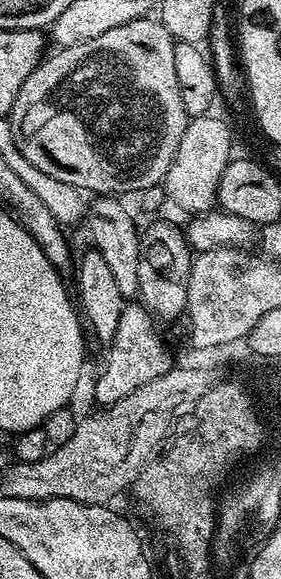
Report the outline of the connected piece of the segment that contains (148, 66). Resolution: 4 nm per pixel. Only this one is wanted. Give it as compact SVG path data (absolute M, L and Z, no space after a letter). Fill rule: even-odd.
M146 17L107 29L107 33L92 38L91 42L97 43L97 47L117 47L117 51L121 51L117 59L125 59L125 63L110 63L111 76L125 75L127 83L137 83L137 87L133 87L133 99L141 99L141 95L149 91L149 103L153 103L153 107L133 107L133 99L129 99L129 131L121 131L121 139L113 143L113 155L109 155L107 146L98 136L96 139L89 127L79 125L82 120L79 113L63 113L50 119L38 136L32 140L23 139L22 151L41 172L82 192L140 193L164 180L191 118L183 109L183 97L179 97L179 77L175 77L175 40L156 18ZM129 75L133 75L133 79L129 79ZM57 159L65 165L57 165Z

